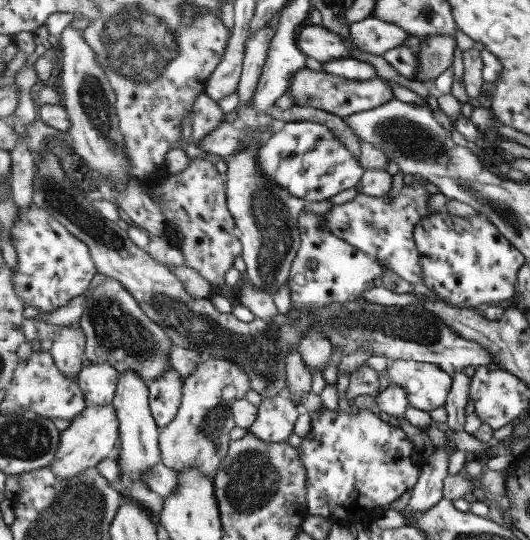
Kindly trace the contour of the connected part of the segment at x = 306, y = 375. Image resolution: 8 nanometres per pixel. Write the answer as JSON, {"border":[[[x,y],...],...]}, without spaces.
{"border":[[[292,349],[286,359],[289,398],[299,404],[302,399],[311,391],[313,387],[313,377],[311,371],[305,365],[304,357],[298,349]]]}

